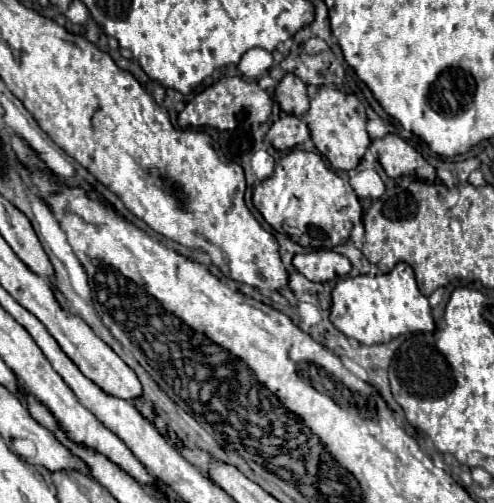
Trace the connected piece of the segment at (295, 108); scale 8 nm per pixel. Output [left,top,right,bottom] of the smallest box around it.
[275,73,309,117]

